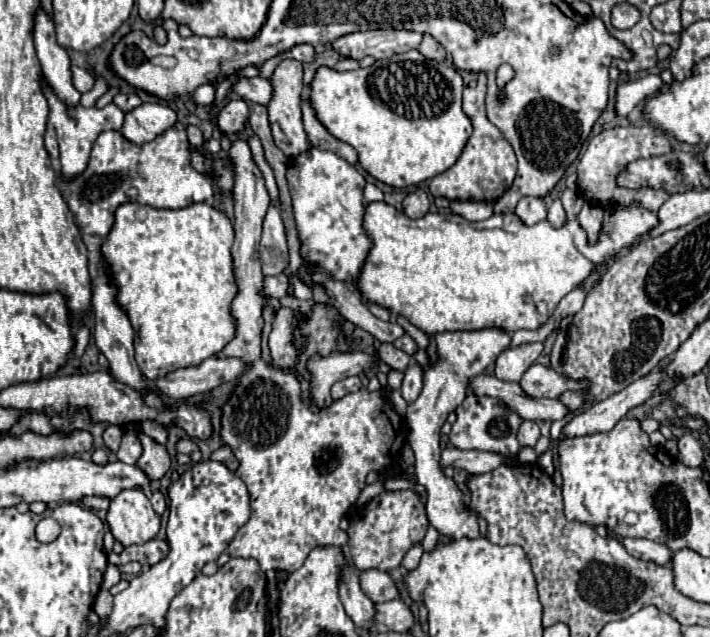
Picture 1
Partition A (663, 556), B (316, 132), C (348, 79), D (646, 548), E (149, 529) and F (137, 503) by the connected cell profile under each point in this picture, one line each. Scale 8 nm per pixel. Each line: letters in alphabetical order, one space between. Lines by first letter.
A D
B
C
E F

